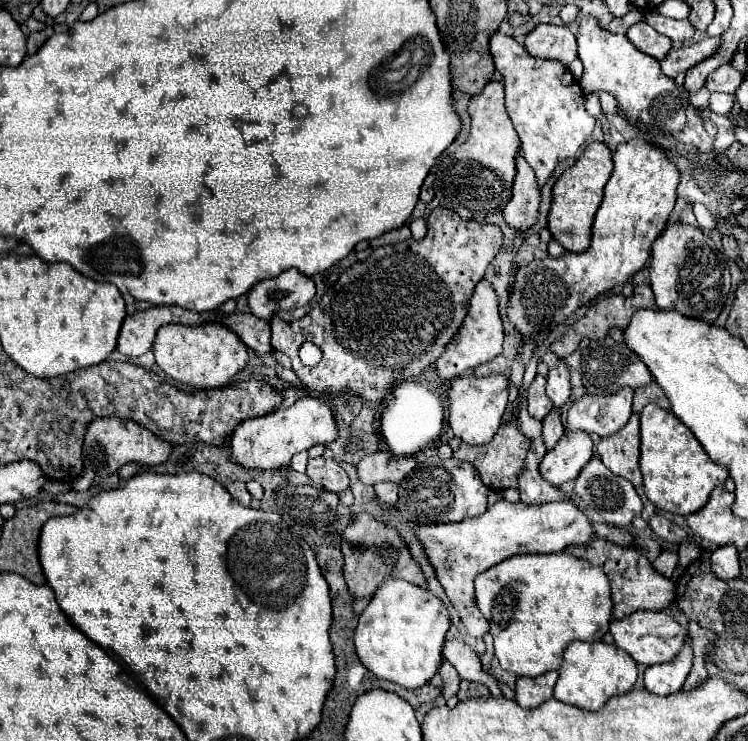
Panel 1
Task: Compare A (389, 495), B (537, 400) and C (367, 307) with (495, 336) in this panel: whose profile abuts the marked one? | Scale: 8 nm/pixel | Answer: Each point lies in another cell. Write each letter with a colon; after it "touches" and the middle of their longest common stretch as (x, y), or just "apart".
A: apart
B: apart
C: touches (463, 320)

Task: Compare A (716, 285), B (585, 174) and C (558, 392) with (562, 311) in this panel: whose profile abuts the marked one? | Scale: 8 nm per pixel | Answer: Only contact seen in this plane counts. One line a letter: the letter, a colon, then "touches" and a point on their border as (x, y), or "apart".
A: touches (655, 240)
B: touches (596, 210)
C: apart

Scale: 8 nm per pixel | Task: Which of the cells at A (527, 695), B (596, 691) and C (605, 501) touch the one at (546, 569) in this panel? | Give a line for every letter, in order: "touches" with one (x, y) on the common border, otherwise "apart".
A: touches (538, 674)
B: touches (572, 642)
C: apart

